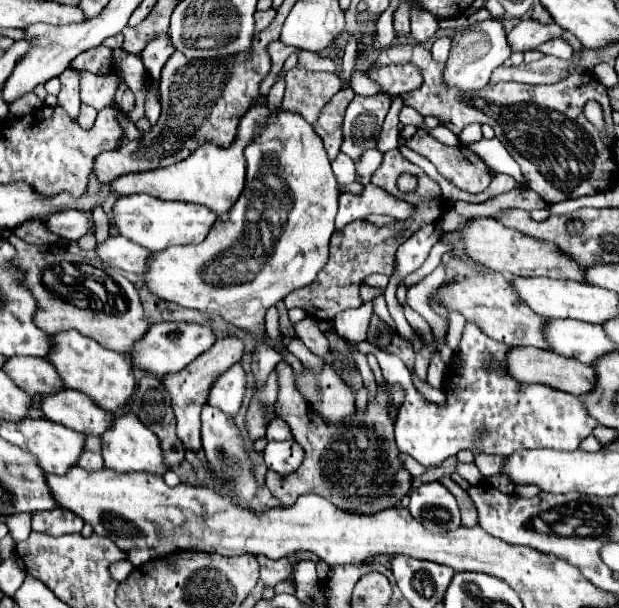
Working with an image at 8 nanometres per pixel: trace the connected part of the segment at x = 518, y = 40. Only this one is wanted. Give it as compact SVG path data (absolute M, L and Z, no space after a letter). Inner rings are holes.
M525 19L519 25L515 25L507 33L507 43L513 49L513 53L523 53L527 49L537 49L539 45L543 45L545 41L549 41L553 37L567 39L575 51L581 49L581 43L571 33L565 33L565 29L561 29L559 25L555 25L555 23L541 25L541 23L531 21L531 19Z

